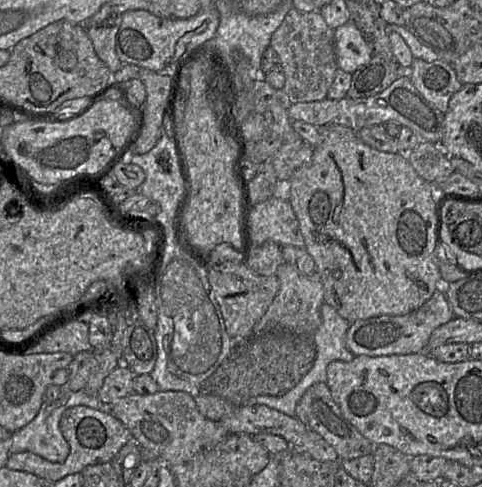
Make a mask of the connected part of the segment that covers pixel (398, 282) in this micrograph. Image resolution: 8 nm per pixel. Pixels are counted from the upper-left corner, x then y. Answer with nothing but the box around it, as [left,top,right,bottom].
[290,124,442,323]

